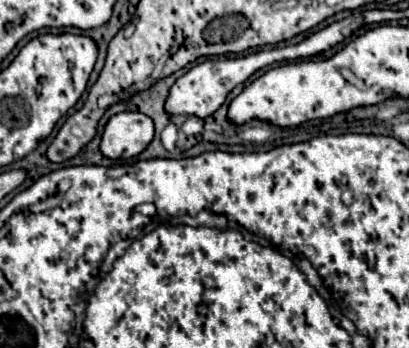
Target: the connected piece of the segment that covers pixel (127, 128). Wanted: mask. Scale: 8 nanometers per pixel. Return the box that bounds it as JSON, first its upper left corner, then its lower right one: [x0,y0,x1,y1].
[100,111,154,159]

